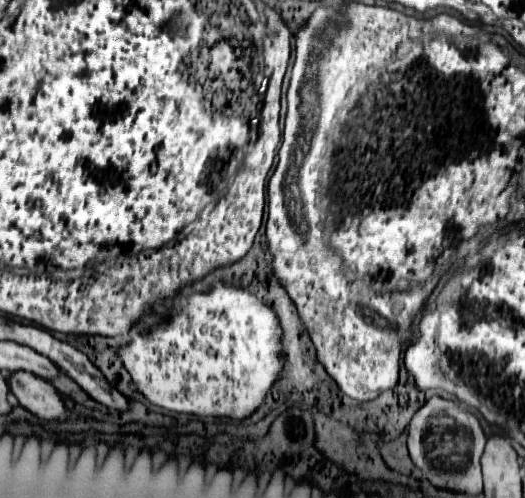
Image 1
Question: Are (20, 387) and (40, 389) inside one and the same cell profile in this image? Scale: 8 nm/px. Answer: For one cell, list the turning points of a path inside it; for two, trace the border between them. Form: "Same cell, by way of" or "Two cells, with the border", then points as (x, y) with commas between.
Same cell, by way of (27, 394)

